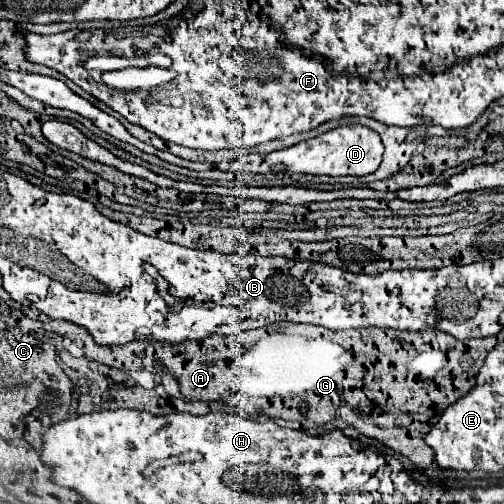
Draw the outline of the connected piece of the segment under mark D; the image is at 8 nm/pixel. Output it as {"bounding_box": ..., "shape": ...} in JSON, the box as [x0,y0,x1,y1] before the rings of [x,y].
{"bounding_box":[250,126,384,176],"shape":[[[338,126],[326,134],[268,154],[266,158],[250,156],[250,172],[288,172],[288,174],[326,174],[326,176],[366,176],[372,174],[382,160],[384,146],[380,136],[364,126]]]}

